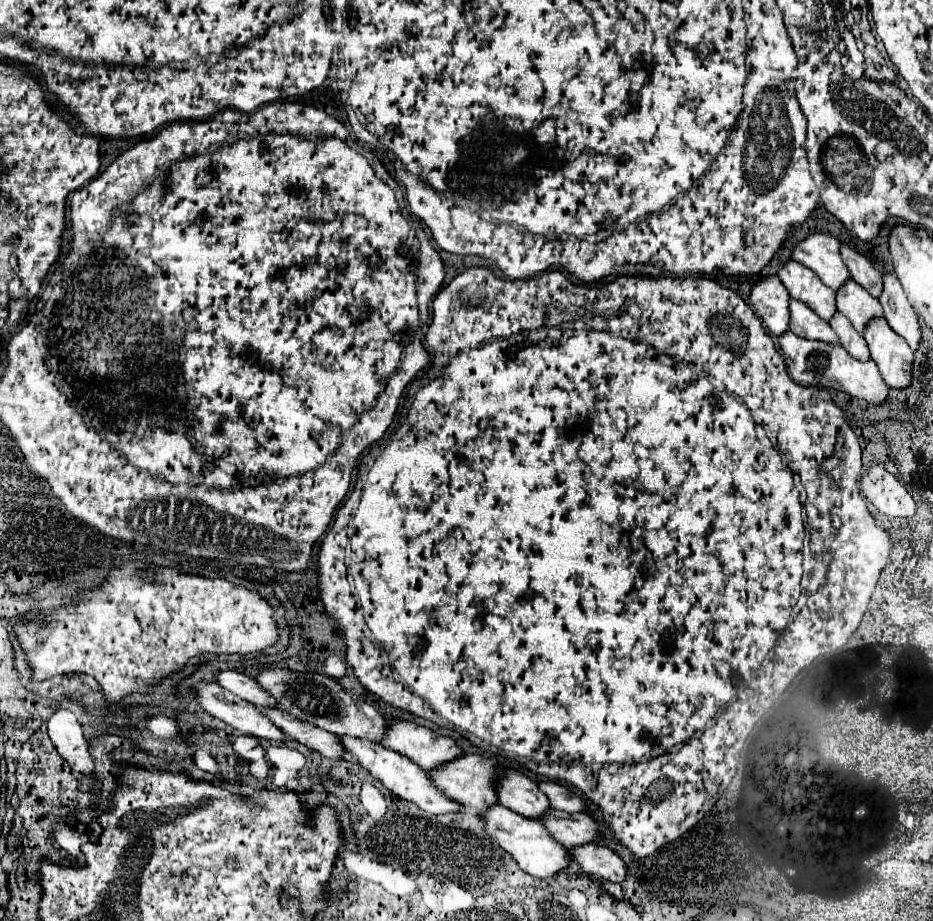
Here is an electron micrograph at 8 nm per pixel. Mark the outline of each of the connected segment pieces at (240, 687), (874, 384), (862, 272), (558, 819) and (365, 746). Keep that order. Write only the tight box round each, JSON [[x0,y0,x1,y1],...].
[[216,670,276,706],[776,332,888,404],[840,244,882,298],[540,808,598,848],[338,736,460,814]]

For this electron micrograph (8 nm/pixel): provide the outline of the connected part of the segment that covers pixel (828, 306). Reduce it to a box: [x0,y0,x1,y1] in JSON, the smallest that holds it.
[778,260,836,320]

